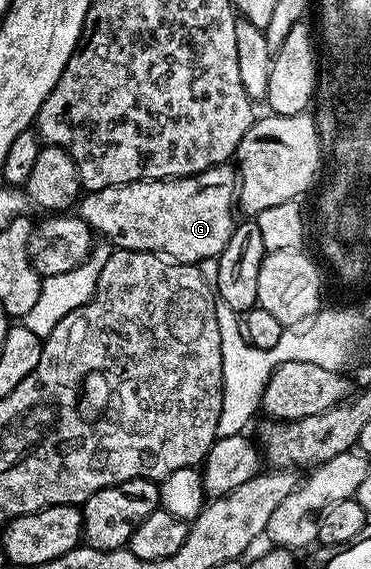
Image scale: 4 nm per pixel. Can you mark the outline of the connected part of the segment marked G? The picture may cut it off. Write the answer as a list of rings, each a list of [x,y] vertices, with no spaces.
[[[226,163],[224,165],[212,165],[207,171],[196,173],[190,177],[170,177],[164,181],[132,181],[122,185],[112,185],[111,187],[103,187],[94,193],[86,192],[79,201],[79,216],[89,224],[90,229],[93,230],[98,238],[104,239],[110,246],[126,249],[127,251],[139,251],[140,253],[156,253],[168,260],[176,261],[178,265],[197,265],[199,261],[205,260],[208,257],[220,257],[223,250],[227,247],[227,243],[231,239],[235,228],[233,209],[235,213],[238,184],[239,177],[235,172],[234,166]]]

